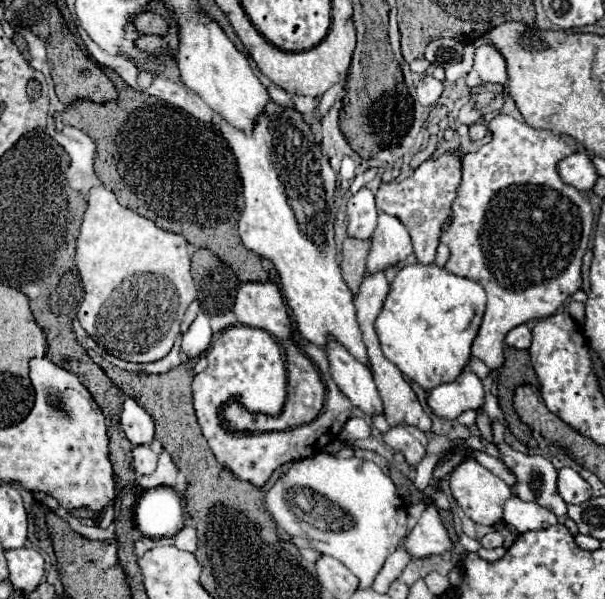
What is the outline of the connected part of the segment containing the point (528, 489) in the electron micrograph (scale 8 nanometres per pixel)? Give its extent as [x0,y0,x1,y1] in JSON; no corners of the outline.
[491,420,567,516]

